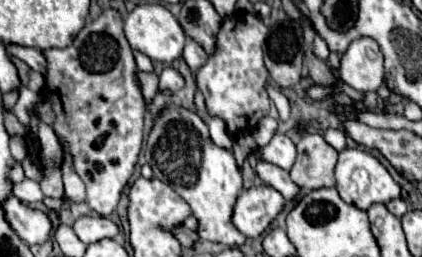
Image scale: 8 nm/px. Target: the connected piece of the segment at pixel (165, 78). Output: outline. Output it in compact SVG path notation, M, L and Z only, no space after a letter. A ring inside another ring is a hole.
M164 67L164 71L160 73L160 91L178 91L184 87L184 77L178 69L174 67Z

